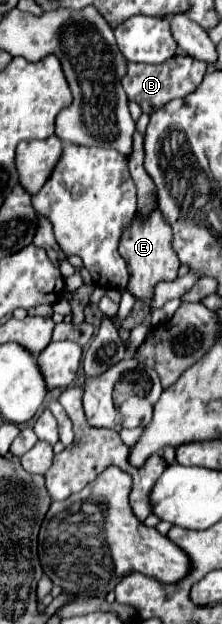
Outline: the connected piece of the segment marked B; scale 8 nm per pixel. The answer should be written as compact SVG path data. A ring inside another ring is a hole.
M175 55L171 59L167 59L161 65L145 65L145 63L127 63L127 73L123 77L123 89L129 97L129 101L135 101L145 113L155 113L159 107L163 107L165 103L169 103L171 99L177 97L187 97L191 95L201 79L203 79L205 71L203 71L203 63L191 59L189 55Z

